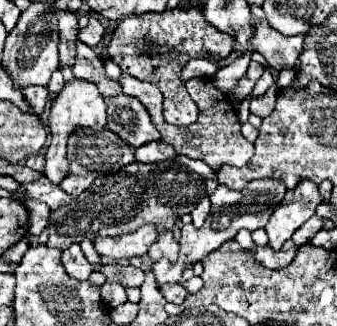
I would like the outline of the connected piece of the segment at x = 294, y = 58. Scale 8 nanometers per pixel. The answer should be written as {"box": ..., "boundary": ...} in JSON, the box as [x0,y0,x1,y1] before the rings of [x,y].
{"box":[250,21,304,71],"boundary":[[[256,21],[256,33],[250,41],[250,49],[260,51],[274,71],[292,69],[302,55],[304,35],[286,37],[276,29],[270,29],[268,21]]]}

